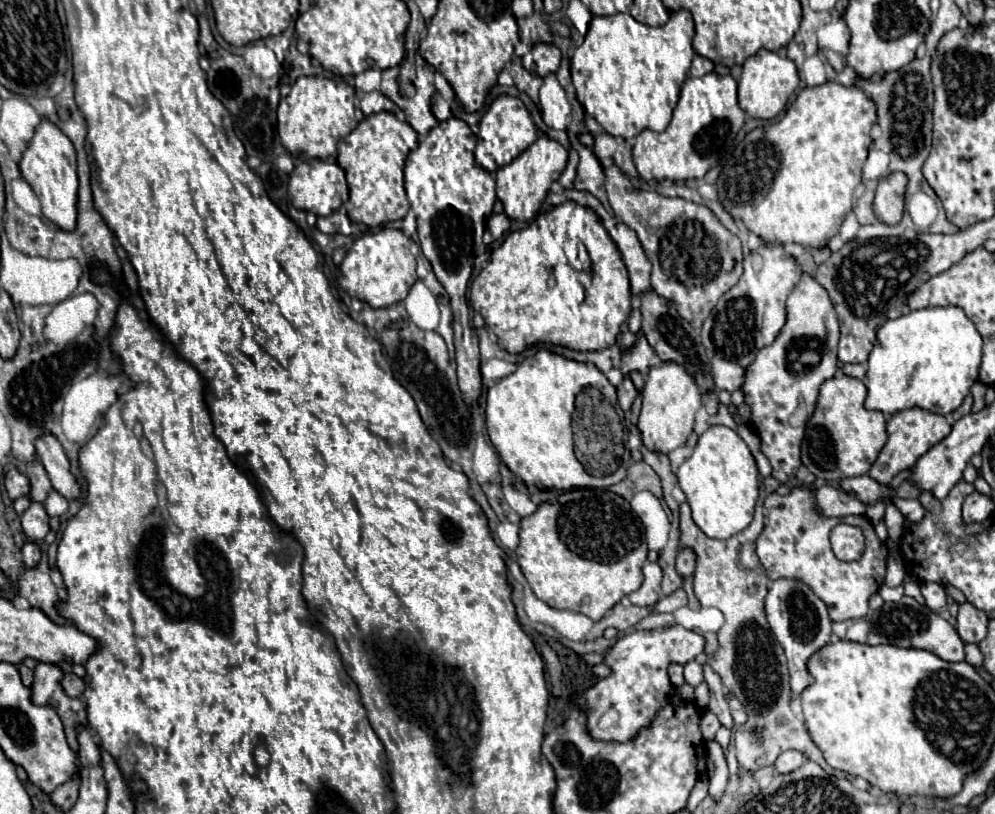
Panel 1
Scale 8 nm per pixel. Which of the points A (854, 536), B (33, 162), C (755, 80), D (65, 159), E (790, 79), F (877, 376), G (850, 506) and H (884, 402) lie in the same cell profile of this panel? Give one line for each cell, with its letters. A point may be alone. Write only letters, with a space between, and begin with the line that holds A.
A
B D
C E
F H
G

